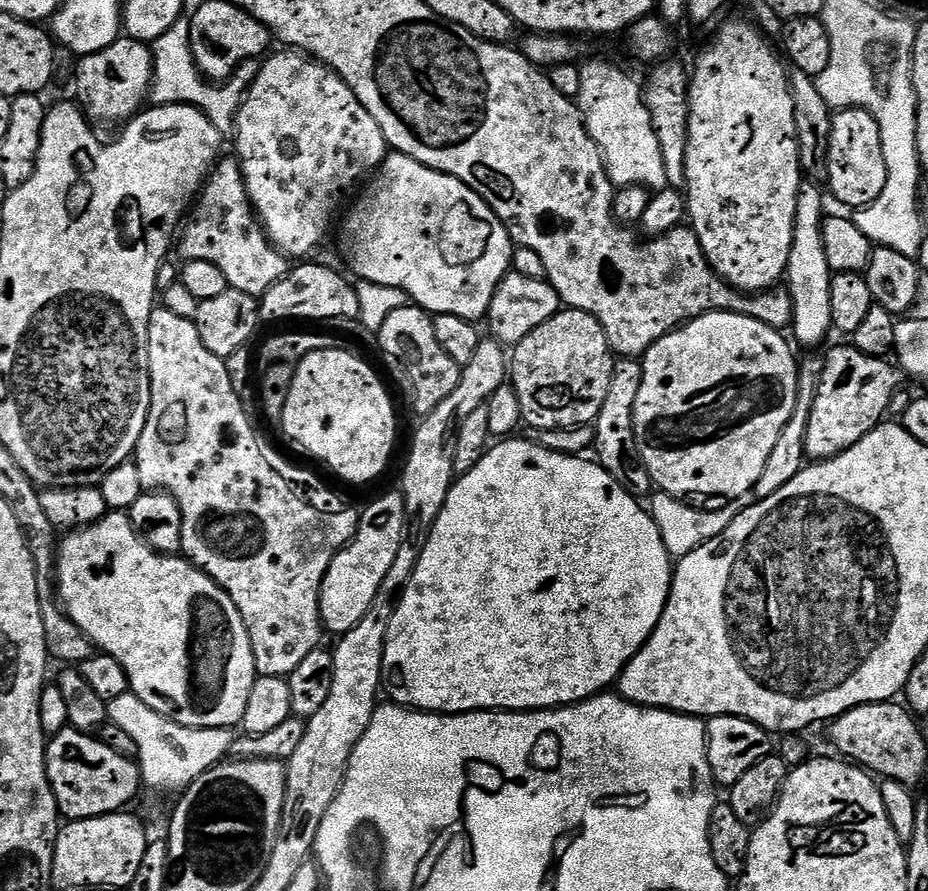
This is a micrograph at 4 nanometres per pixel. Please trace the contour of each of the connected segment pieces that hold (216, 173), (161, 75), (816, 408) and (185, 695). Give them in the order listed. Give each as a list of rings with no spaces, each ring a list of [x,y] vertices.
[[[231,159],[217,160],[211,176],[205,180],[204,187],[190,212],[192,221],[189,222],[188,229],[187,224],[183,229],[184,237],[183,232],[179,237],[178,248],[180,244],[180,252],[184,255],[185,261],[214,262],[214,266],[218,266],[218,270],[226,274],[228,287],[237,288],[259,298],[266,294],[266,290],[270,290],[270,286],[274,286],[283,276],[288,275],[290,260],[268,239],[268,233],[264,231],[264,225],[260,223],[256,210],[252,207],[252,200],[248,196],[248,188],[244,184],[244,171],[240,169],[239,159]]]
[[[181,18],[177,23],[166,30],[161,37],[151,45],[152,50],[152,86],[150,100],[153,105],[161,104],[191,104],[199,108],[214,122],[214,126],[220,132],[221,137],[228,138],[236,131],[236,115],[240,109],[240,103],[244,101],[244,95],[250,90],[254,78],[261,66],[259,59],[246,60],[236,70],[236,75],[227,82],[213,82],[204,79],[200,69],[196,66],[196,60],[192,56],[192,49],[188,47],[187,19]]]
[[[855,346],[847,347],[830,349],[824,360],[804,439],[807,459],[812,462],[832,460],[866,438],[887,417],[884,415],[900,388],[901,373],[895,367],[892,369],[885,357],[862,354]]]
[[[112,510],[98,522],[88,525],[87,528],[78,528],[67,533],[68,536],[59,541],[56,550],[55,583],[58,585],[58,600],[69,618],[79,626],[84,637],[91,640],[93,645],[103,655],[113,656],[126,670],[128,687],[150,710],[170,718],[187,728],[231,728],[235,729],[246,714],[246,702],[250,699],[250,686],[254,686],[257,678],[254,650],[250,646],[250,634],[246,630],[246,622],[242,622],[242,614],[238,614],[238,606],[228,597],[227,592],[220,588],[191,560],[181,558],[176,554],[161,554],[152,551],[152,548],[137,534],[130,522],[127,511]]]

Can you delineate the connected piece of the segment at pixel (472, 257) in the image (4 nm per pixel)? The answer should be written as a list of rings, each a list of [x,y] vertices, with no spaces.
[[[389,153],[377,169],[374,188],[353,206],[342,228],[342,250],[357,279],[402,289],[417,307],[431,315],[454,314],[470,321],[483,319],[497,286],[512,265],[515,245],[491,206],[465,183],[435,171],[413,156]]]

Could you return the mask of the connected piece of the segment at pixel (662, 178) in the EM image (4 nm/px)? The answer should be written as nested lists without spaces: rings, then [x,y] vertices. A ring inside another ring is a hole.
[[[604,60],[581,63],[579,67],[581,92],[578,107],[584,116],[585,128],[604,156],[609,181],[620,188],[631,184],[641,184],[649,190],[669,187],[666,166],[662,162],[662,146],[658,146],[658,134],[654,130],[641,85],[636,85],[630,73]]]

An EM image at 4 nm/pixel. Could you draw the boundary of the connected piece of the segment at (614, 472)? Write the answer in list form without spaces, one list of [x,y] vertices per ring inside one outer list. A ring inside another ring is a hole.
[[[617,359],[612,365],[610,390],[606,394],[606,402],[602,402],[602,410],[594,421],[595,459],[630,495],[637,498],[651,497],[654,492],[652,475],[640,453],[640,443],[636,437],[636,427],[634,426],[634,406],[638,398],[638,390],[642,390],[643,373],[644,366],[639,359]]]

